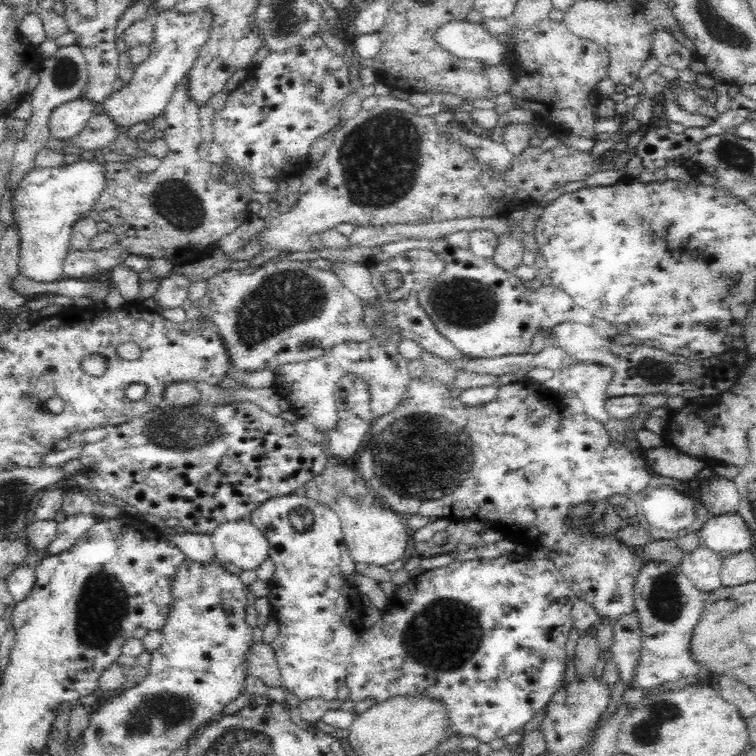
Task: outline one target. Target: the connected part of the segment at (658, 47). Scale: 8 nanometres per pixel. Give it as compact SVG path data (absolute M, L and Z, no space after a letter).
M658 29L652 36L651 53L657 56L658 62L664 66L671 66L676 70L686 70L695 55L684 47L668 31Z

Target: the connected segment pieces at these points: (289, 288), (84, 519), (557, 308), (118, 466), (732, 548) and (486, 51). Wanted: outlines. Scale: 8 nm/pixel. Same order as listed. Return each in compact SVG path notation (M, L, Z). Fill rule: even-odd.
M270 260L268 266L258 268L254 272L243 272L242 268L234 268L234 271L216 274L206 280L206 285L208 294L210 294L208 317L214 321L217 327L217 333L224 343L225 351L229 354L228 358L231 367L240 369L240 372L256 372L256 370L270 370L270 372L274 372L282 364L306 362L320 358L336 344L346 341L367 341L368 339L375 338L373 334L370 334L366 325L364 325L364 321L362 321L362 318L364 318L363 300L349 288L346 288L346 285L338 279L336 274L328 270L322 270L322 268L316 268L310 262L300 262L300 260L278 260L278 262L272 262Z
M94 514L68 515L58 523L55 539L47 546L50 555L66 552L74 542L88 532L99 518Z
M447 237L434 240L406 239L383 244L373 248L372 261L385 262L390 260L390 256L402 254L410 249L430 249L436 255L440 255L441 260L444 260L446 269L418 294L418 300L442 336L470 358L496 358L507 354L526 354L538 330L548 333L554 326L564 323L580 322L586 326L594 324L595 316L588 310L582 310L581 305L576 304L566 292L548 285L542 285L536 290L526 288L524 282L513 272L499 268L492 259L476 256L470 248L451 245Z
M250 401L226 403L224 405L202 405L199 403L187 407L162 406L160 409L155 408L154 411L148 412L145 416L134 418L124 424L115 425L108 430L108 434L102 440L86 444L79 459L81 464L80 472L92 482L95 491L100 490L100 492L106 492L106 494L111 494L118 499L122 498L127 504L135 506L139 510L139 517L143 518L147 514L155 514L162 520L178 518L180 524L188 532L209 535L217 526L225 522L249 518L251 512L268 499L294 493L298 487L313 479L314 476L318 476L324 470L324 467L332 462L320 445L312 444L298 435L292 423L282 420L280 416L272 416L272 414L262 410L260 406Z
M740 513L710 516L698 531L699 544L724 560L733 554L753 549L750 529Z
M452 20L440 26L434 38L440 48L458 58L478 61L485 66L498 66L506 62L504 43L488 33L481 23Z

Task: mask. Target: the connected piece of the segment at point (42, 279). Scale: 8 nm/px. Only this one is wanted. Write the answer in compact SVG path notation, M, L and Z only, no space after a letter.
M82 160L58 168L32 168L19 181L12 196L12 213L20 237L19 274L43 286L65 278L64 258L70 248L71 232L82 216L89 216L105 190L103 161Z

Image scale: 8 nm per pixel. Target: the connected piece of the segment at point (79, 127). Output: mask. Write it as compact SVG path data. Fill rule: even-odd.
M80 97L58 105L48 120L50 135L57 140L70 140L80 134L93 115L92 101Z

